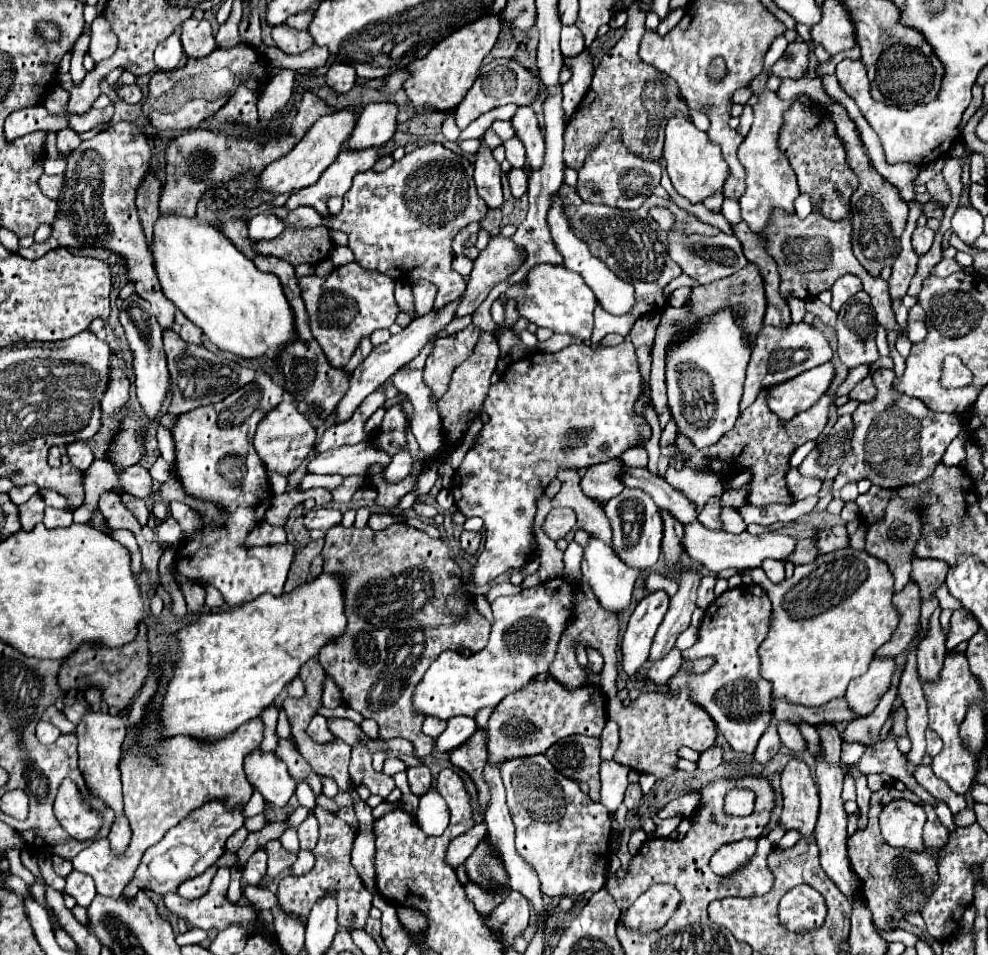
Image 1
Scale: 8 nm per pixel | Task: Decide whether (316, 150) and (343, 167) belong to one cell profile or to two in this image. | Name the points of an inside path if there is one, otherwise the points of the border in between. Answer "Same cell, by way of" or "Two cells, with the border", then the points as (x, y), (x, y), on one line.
Two cells, with the border (291, 193), (317, 183), (323, 171), (326, 171), (327, 167), (330, 167), (331, 163), (335, 162), (335, 159), (337, 159), (339, 153), (344, 148)

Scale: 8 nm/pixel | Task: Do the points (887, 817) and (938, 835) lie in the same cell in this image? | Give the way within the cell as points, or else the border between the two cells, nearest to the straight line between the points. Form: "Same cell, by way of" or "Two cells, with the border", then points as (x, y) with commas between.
Two cells, with the border (920, 850), (923, 850), (923, 829), (925, 827), (925, 823), (927, 822), (927, 813), (925, 813), (925, 810)

